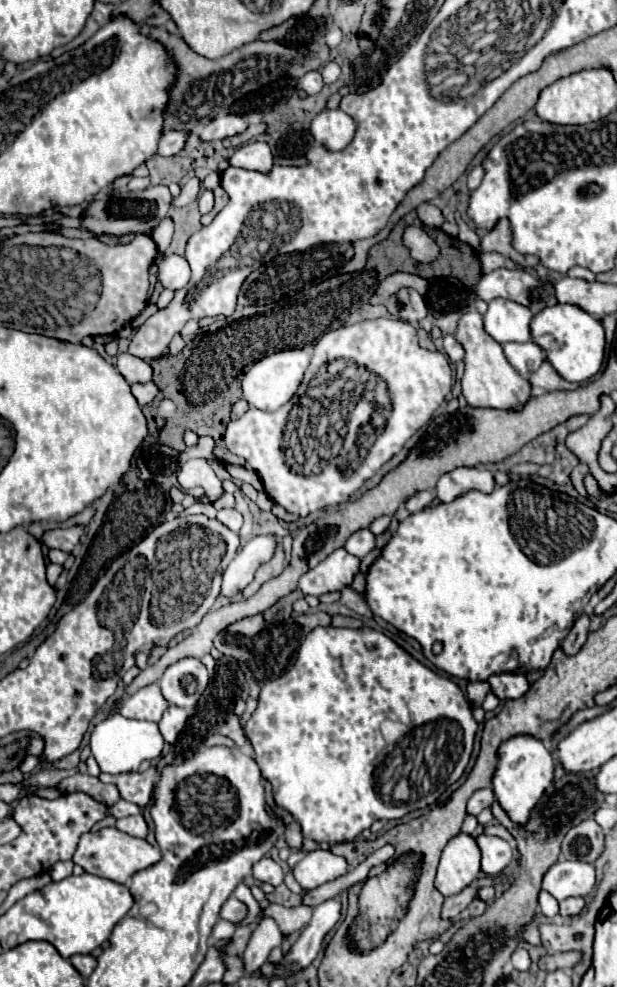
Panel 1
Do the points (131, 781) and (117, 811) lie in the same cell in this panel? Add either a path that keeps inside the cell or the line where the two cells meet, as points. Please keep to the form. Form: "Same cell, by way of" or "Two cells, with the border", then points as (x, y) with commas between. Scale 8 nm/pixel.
Two cells, with the border (121, 797), (124, 800), (128, 800), (128, 802), (133, 802), (134, 804), (136, 804), (136, 806), (140, 808), (141, 813)

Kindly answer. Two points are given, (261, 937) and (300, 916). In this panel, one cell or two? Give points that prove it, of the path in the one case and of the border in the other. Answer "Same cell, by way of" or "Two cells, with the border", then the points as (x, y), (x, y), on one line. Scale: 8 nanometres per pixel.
Two cells, with the border (262, 918), (264, 916), (272, 917), (276, 921), (276, 924), (278, 924), (279, 929), (283, 932), (284, 936)

